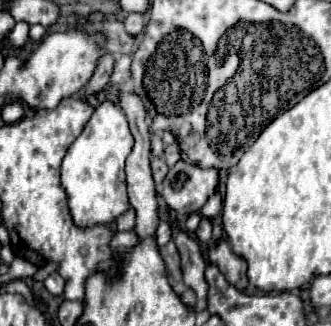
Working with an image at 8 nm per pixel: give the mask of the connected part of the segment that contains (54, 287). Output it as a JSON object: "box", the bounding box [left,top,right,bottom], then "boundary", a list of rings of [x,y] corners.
{"box":[44,272,64,296],"boundary":[[[58,272],[50,274],[50,276],[44,280],[44,286],[48,288],[48,292],[50,292],[52,296],[62,296],[62,292],[64,292],[64,280],[62,280],[62,276],[60,276]]]}

